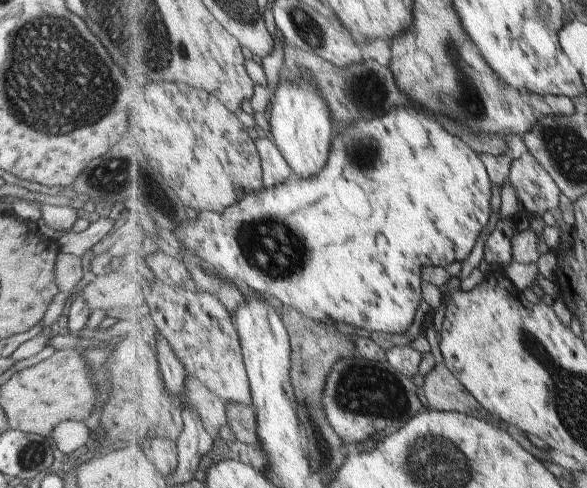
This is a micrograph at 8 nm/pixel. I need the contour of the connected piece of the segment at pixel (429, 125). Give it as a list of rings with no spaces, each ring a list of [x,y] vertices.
[[[412,110],[412,114],[410,116],[402,116],[402,118],[410,118],[410,130],[414,130],[414,132],[398,132],[398,116],[388,116],[388,118],[374,118],[374,120],[370,120],[370,122],[366,122],[366,120],[361,120],[358,123],[355,123],[352,127],[345,129],[344,131],[339,130],[339,126],[337,123],[334,123],[335,128],[335,139],[333,140],[333,149],[331,150],[331,155],[329,161],[325,168],[317,174],[316,177],[312,177],[311,179],[300,179],[298,176],[294,176],[290,181],[284,183],[283,185],[278,185],[276,189],[262,189],[257,193],[248,193],[241,201],[235,202],[232,206],[229,206],[228,209],[222,212],[222,214],[215,213],[210,211],[209,213],[199,213],[198,217],[194,220],[186,219],[180,225],[175,224],[171,229],[168,229],[171,234],[172,241],[177,245],[183,248],[187,247],[188,253],[195,255],[199,259],[204,262],[204,265],[210,268],[212,271],[217,271],[222,277],[233,281],[238,286],[250,287],[254,291],[259,294],[263,294],[264,296],[272,295],[278,300],[280,300],[283,304],[288,304],[288,306],[297,308],[302,314],[312,317],[317,321],[324,322],[343,322],[346,324],[350,324],[352,327],[356,328],[364,328],[368,332],[388,332],[392,334],[404,334],[404,332],[408,332],[408,328],[412,326],[412,322],[414,322],[414,318],[416,318],[416,310],[418,310],[418,306],[420,306],[420,302],[423,299],[423,278],[421,275],[421,270],[428,265],[444,267],[448,266],[448,264],[454,264],[454,262],[462,262],[462,260],[466,260],[468,256],[470,256],[470,252],[472,252],[472,248],[476,246],[476,242],[478,242],[478,236],[482,234],[482,230],[490,224],[490,218],[492,218],[492,204],[490,204],[490,200],[492,200],[492,184],[488,167],[485,163],[482,162],[481,155],[474,152],[466,142],[462,142],[460,138],[456,138],[456,136],[452,136],[452,134],[448,134],[436,120],[430,120],[430,118],[426,118],[426,116],[422,116],[422,114],[416,114],[414,110]]]

